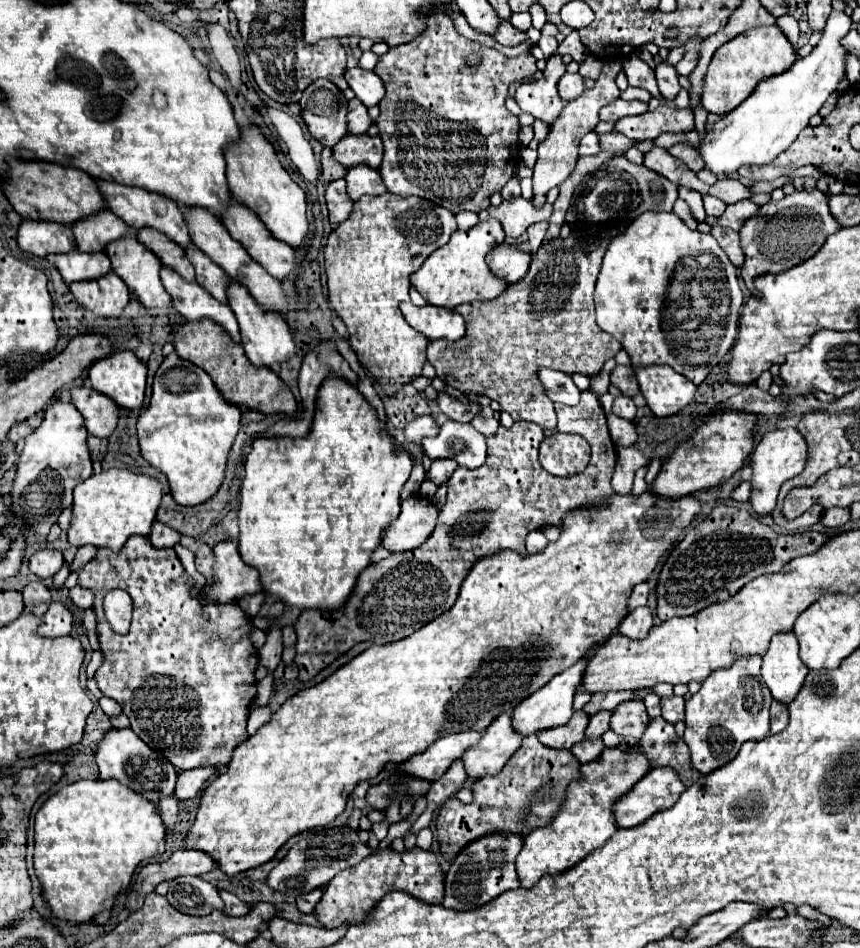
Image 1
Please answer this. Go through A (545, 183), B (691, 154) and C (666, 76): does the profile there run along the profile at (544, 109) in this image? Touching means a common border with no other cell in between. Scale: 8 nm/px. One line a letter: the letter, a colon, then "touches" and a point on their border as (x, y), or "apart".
A: touches (558, 113)
B: apart
C: apart

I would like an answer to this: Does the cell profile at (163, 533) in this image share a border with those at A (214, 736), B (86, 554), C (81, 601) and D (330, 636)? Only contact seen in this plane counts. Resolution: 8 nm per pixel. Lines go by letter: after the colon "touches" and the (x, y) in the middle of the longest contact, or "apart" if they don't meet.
A: touches (157, 548)
B: apart
C: apart
D: apart

